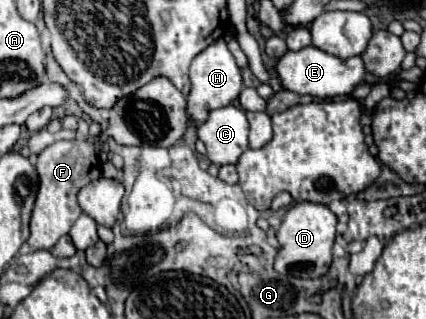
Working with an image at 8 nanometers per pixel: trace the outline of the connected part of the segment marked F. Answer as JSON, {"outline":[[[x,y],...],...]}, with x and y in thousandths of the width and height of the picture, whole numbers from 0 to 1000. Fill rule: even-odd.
{"outline":[[[190,433],[162,445],[129,445],[87,489],[82,533],[92,552],[92,602],[73,677],[73,740],[63,752],[77,784],[120,784],[129,759],[162,727],[171,696],[190,677],[181,602],[232,545],[232,520],[237,514],[223,458],[209,439]]]}

